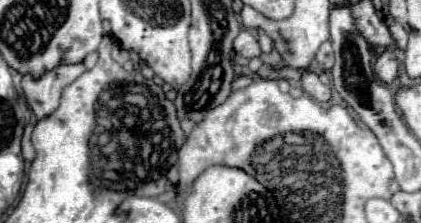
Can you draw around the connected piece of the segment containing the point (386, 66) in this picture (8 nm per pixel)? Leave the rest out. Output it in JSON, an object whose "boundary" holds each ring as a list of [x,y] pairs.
{"boundary":[[[385,50],[375,62],[377,78],[381,82],[385,82],[385,84],[391,84],[397,78],[397,72],[399,72],[399,62],[397,62],[395,52],[393,50]]]}

